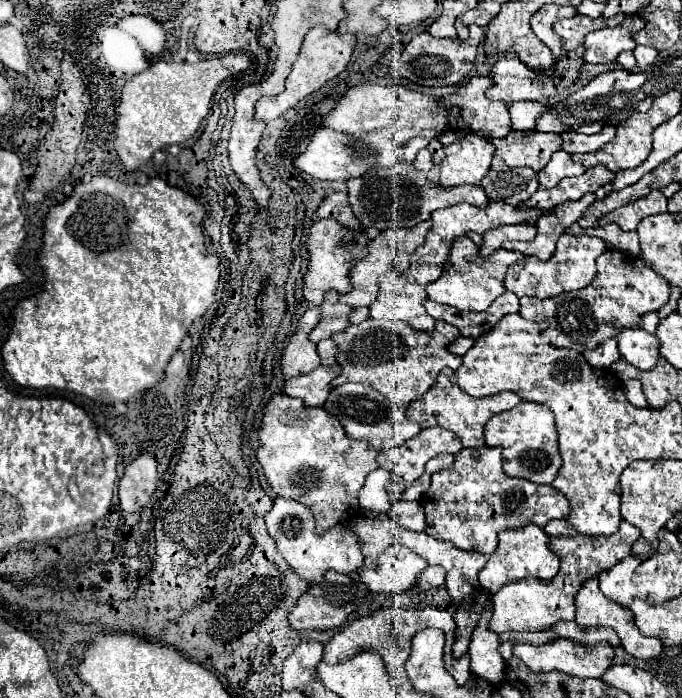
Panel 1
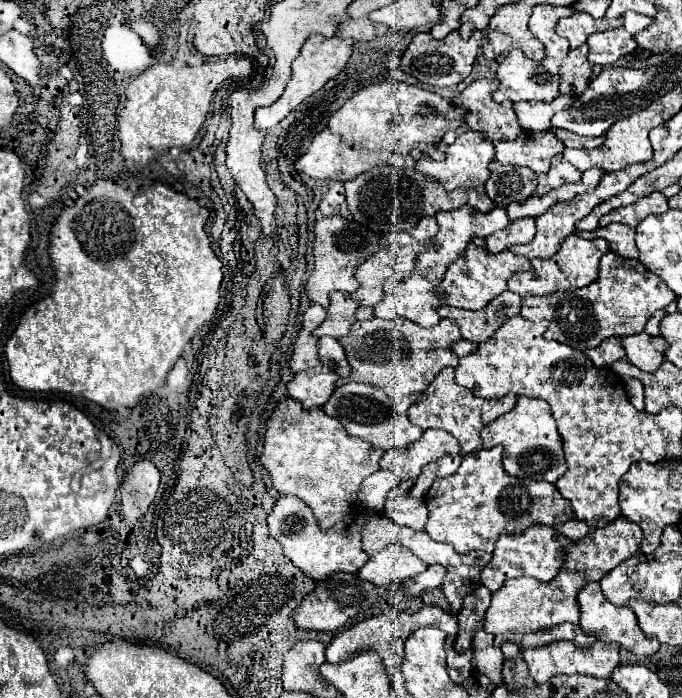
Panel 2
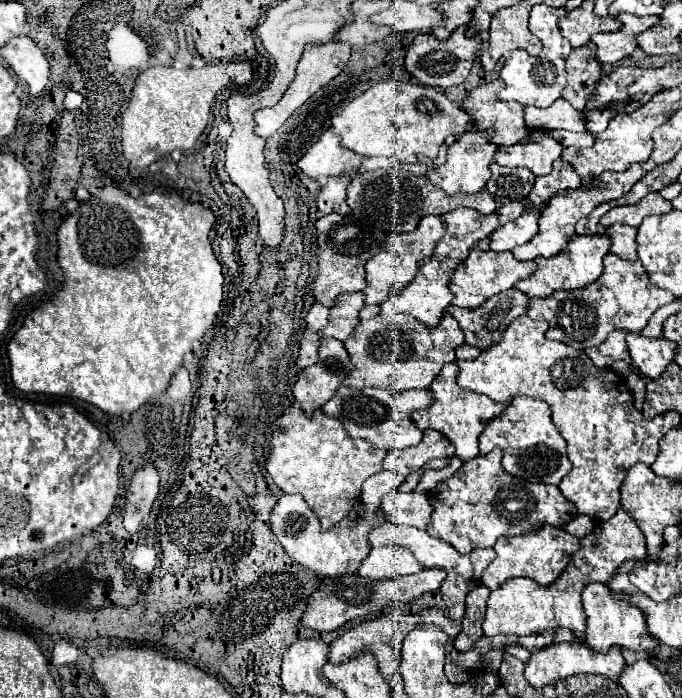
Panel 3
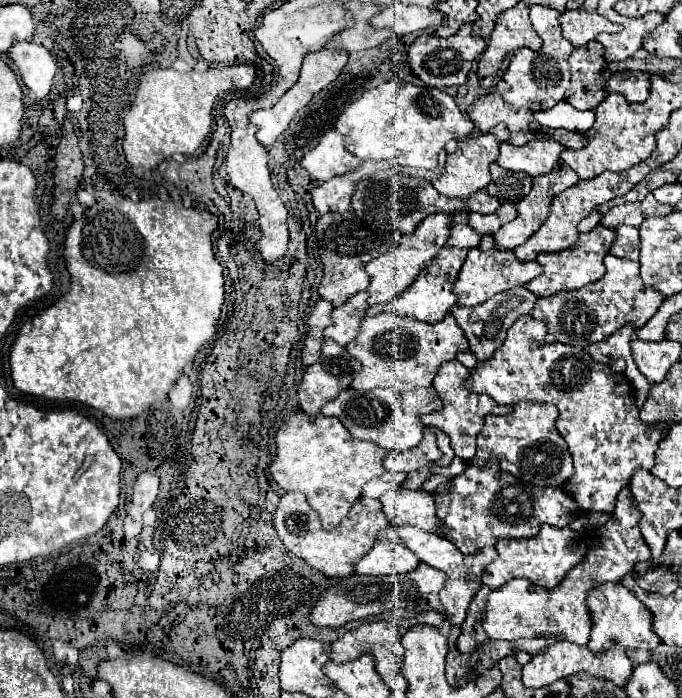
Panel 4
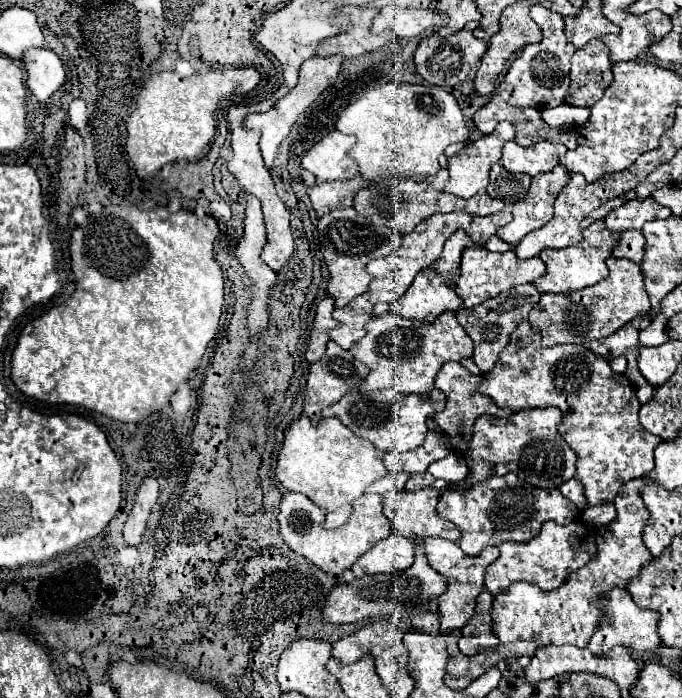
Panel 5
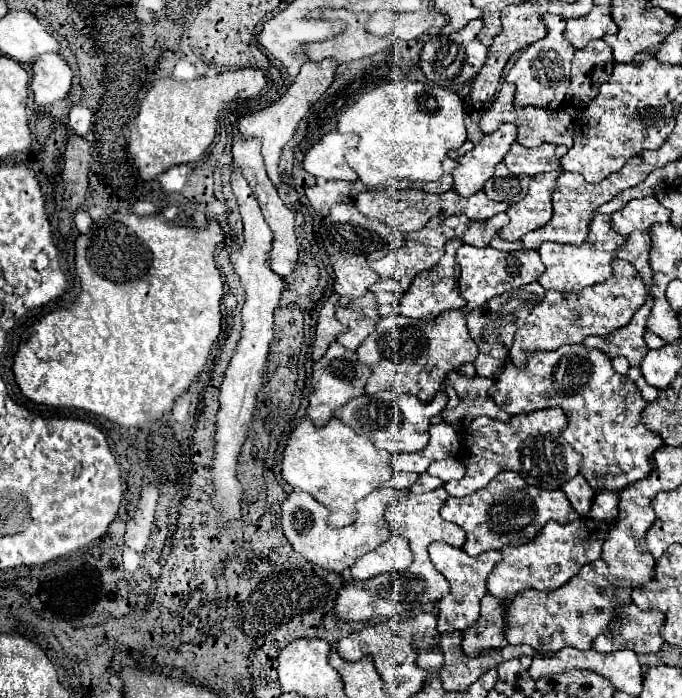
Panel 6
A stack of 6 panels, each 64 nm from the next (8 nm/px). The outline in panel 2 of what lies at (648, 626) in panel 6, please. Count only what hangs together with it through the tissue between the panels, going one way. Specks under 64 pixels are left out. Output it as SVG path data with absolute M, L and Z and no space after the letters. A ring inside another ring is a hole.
M598 582L586 584L584 590L580 590L580 594L578 594L578 602L580 602L580 608L582 608L580 626L582 626L584 634L594 636L598 642L604 642L604 644L616 642L622 648L626 648L626 650L630 650L632 654L638 654L638 656L654 656L658 652L660 642L654 640L654 638L648 638L642 632L642 628L638 626L638 618L630 608L614 606L612 602L608 602Z

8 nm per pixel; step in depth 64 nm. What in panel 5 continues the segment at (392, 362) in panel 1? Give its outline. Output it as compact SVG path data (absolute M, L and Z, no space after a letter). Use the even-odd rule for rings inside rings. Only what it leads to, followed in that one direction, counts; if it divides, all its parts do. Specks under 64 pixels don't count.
M390 312L368 322L368 334L356 342L350 352L356 356L356 360L370 368L370 374L360 384L362 394L394 388L402 394L426 396L434 390L434 380L440 368L452 360L460 362L464 358L472 358L474 344L456 320L456 312L442 312L434 322L406 320Z

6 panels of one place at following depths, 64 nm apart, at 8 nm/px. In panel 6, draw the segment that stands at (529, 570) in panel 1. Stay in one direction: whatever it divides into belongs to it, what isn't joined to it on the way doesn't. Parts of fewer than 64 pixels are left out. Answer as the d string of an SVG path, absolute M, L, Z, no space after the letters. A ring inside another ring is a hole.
M578 518L572 524L556 524L548 522L536 540L524 546L512 546L502 550L502 562L494 568L488 576L488 590L496 598L514 600L524 590L540 590L550 592L566 584L572 576L580 572L584 564L590 564L600 558L602 546L608 538L610 528L616 524L614 520L592 520L592 518Z

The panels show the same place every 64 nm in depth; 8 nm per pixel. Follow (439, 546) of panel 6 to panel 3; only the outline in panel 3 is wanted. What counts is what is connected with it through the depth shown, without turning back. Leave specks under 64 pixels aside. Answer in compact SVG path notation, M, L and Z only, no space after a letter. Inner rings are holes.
M390 520L384 522L382 526L372 528L372 532L368 536L368 542L370 542L370 546L406 546L416 556L416 560L422 566L438 566L438 568L444 568L448 576L442 582L440 592L442 592L442 600L446 604L448 616L452 620L462 620L464 618L464 610L466 610L464 600L466 600L466 596L474 588L480 586L482 570L496 558L494 548L484 548L484 550L476 550L476 552L470 552L470 554L460 554L456 548L452 548L452 544L448 544L444 540L438 540L438 538L432 538L426 530L418 530L414 526L392 524Z

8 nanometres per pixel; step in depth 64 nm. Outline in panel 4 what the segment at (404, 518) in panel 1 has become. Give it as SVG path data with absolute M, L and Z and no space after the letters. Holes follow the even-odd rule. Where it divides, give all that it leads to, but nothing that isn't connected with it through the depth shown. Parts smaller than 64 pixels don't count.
M390 490L380 496L382 510L392 526L416 526L426 532L444 532L436 516L434 496L426 490Z

